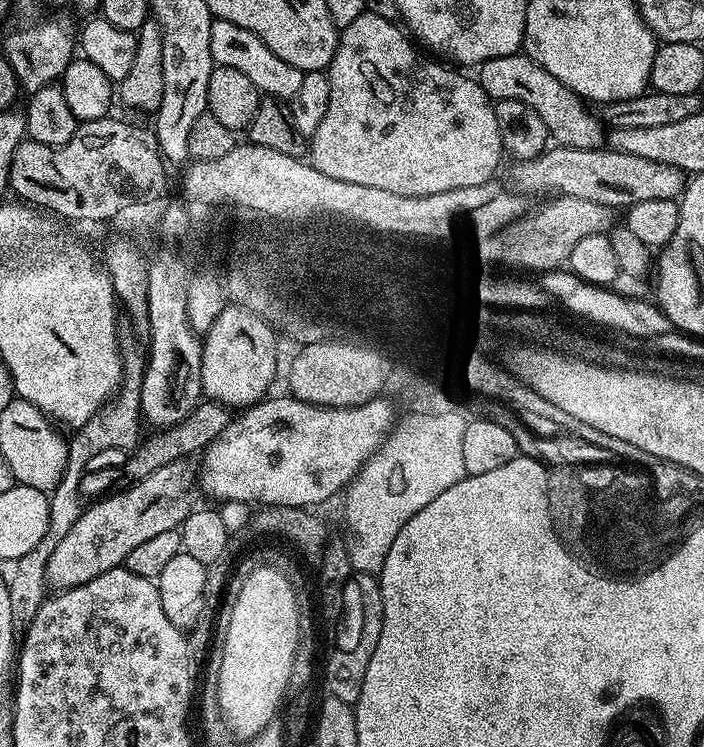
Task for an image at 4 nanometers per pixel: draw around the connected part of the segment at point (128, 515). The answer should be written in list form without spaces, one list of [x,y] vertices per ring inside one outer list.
[[[188,458],[169,462],[123,490],[89,503],[66,538],[55,547],[46,566],[47,583],[53,589],[63,590],[90,582],[112,568],[121,567],[127,555],[142,542],[179,529],[197,503],[198,468],[191,462]]]

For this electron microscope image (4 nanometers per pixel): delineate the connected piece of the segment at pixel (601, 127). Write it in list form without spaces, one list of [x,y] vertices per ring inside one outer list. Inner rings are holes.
[[[526,54],[490,58],[479,65],[478,82],[489,100],[497,102],[504,99],[516,99],[525,103],[530,110],[538,114],[548,128],[548,134],[557,145],[565,148],[598,148],[605,143],[606,128],[601,117],[591,112],[589,105],[574,90],[570,90],[554,74],[542,70]]]

